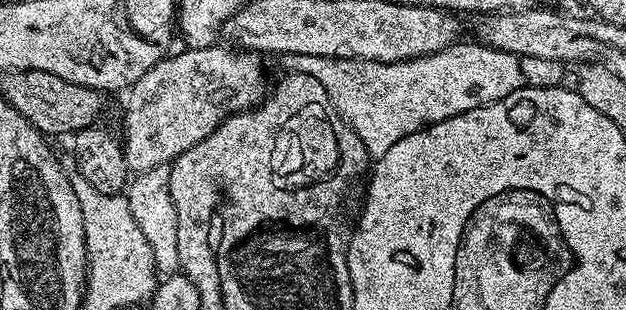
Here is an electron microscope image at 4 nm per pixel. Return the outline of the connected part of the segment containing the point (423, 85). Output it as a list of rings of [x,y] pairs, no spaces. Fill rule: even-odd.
[[[474,43],[474,45],[448,45],[443,51],[435,51],[431,55],[423,55],[406,61],[359,61],[356,57],[302,57],[292,58],[292,68],[310,73],[327,91],[335,111],[359,135],[363,147],[369,152],[370,158],[376,159],[387,155],[399,139],[433,125],[443,119],[451,119],[463,111],[471,111],[475,107],[483,107],[511,95],[516,89],[525,85],[521,74],[521,58],[492,49],[490,45]]]

